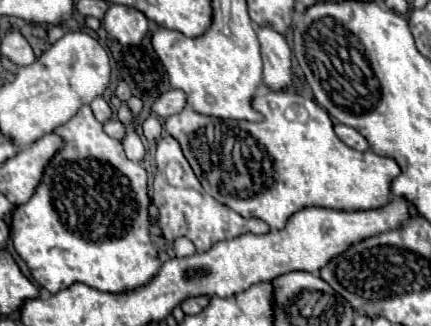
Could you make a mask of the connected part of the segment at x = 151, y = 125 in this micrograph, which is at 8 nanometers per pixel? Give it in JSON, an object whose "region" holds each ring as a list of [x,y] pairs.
{"region":[[[148,116],[148,118],[144,120],[144,124],[142,124],[142,132],[144,132],[144,136],[146,136],[150,142],[154,142],[154,140],[158,140],[160,134],[162,134],[162,124],[158,122],[156,116]]]}

